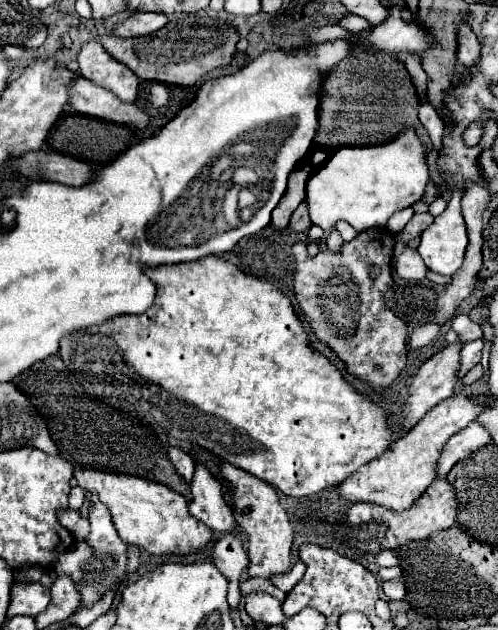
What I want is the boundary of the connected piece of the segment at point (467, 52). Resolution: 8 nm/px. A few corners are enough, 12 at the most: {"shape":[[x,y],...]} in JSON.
{"shape":[[459,25],[463,67],[479,61],[479,41],[469,25]]}

